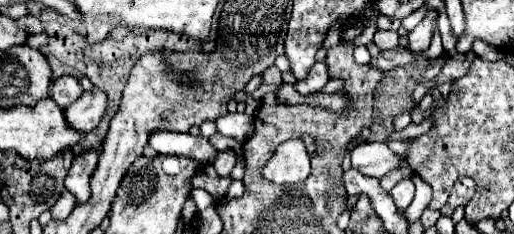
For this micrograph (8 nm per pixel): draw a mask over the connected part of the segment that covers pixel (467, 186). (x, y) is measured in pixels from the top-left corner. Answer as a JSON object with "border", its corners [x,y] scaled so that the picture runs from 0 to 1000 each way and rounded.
{"border":[[[893,756],[885,774],[885,799],[881,799],[877,833],[874,833],[870,876],[858,893],[858,919],[877,927],[889,885],[905,885],[916,859],[920,825],[924,825],[924,774],[912,765],[912,756]]]}

